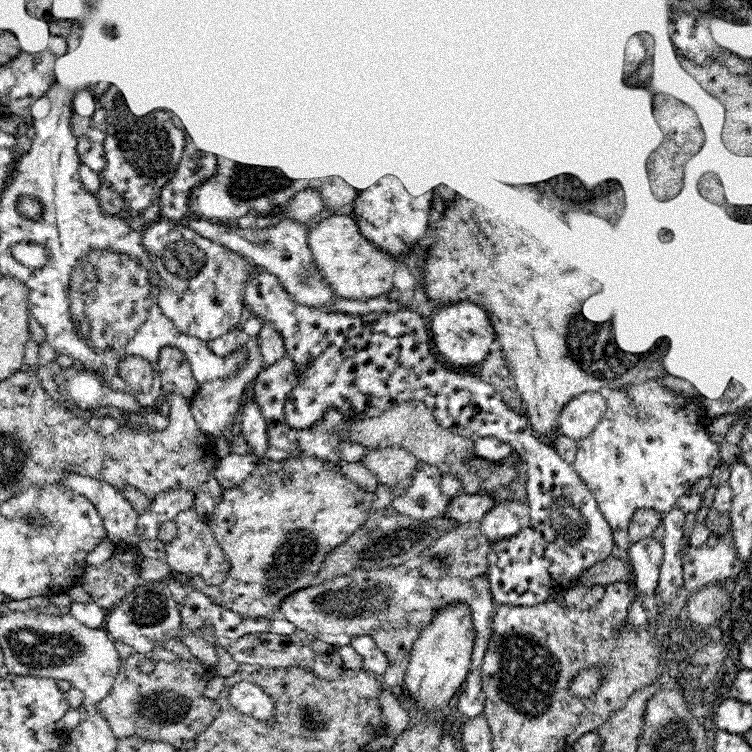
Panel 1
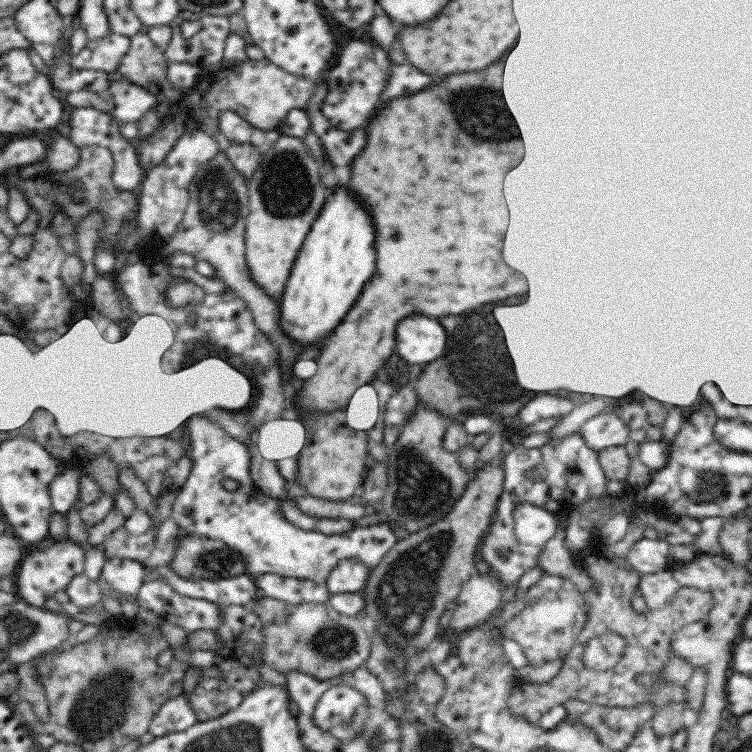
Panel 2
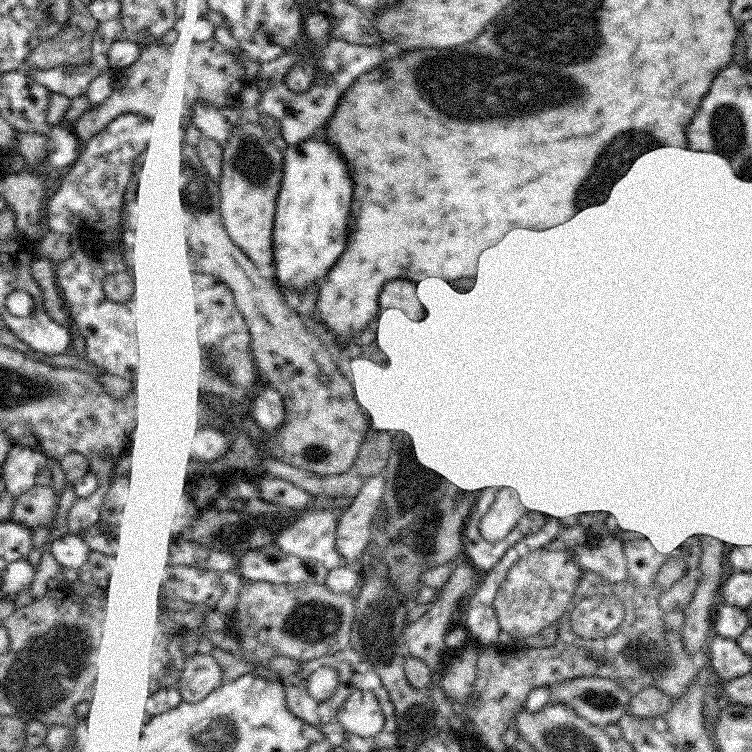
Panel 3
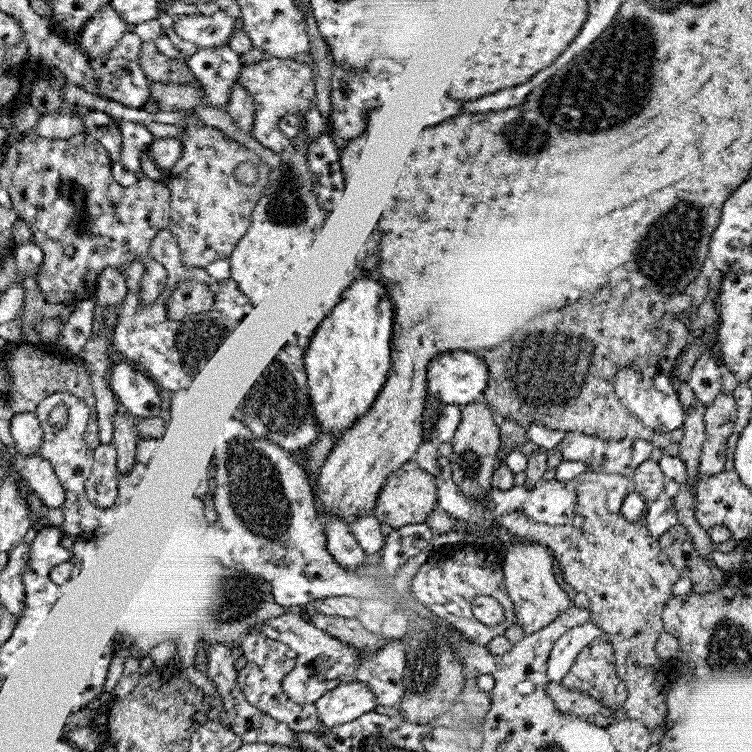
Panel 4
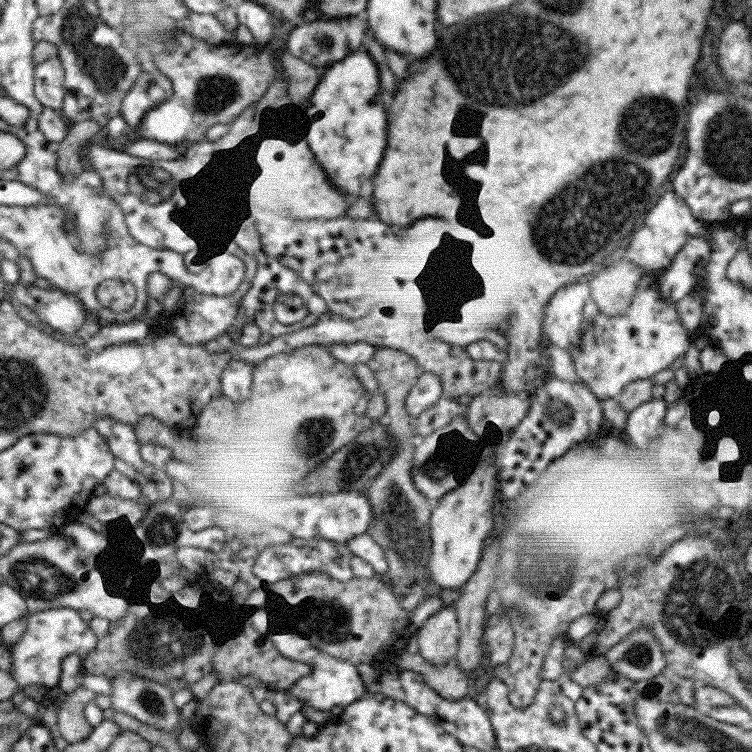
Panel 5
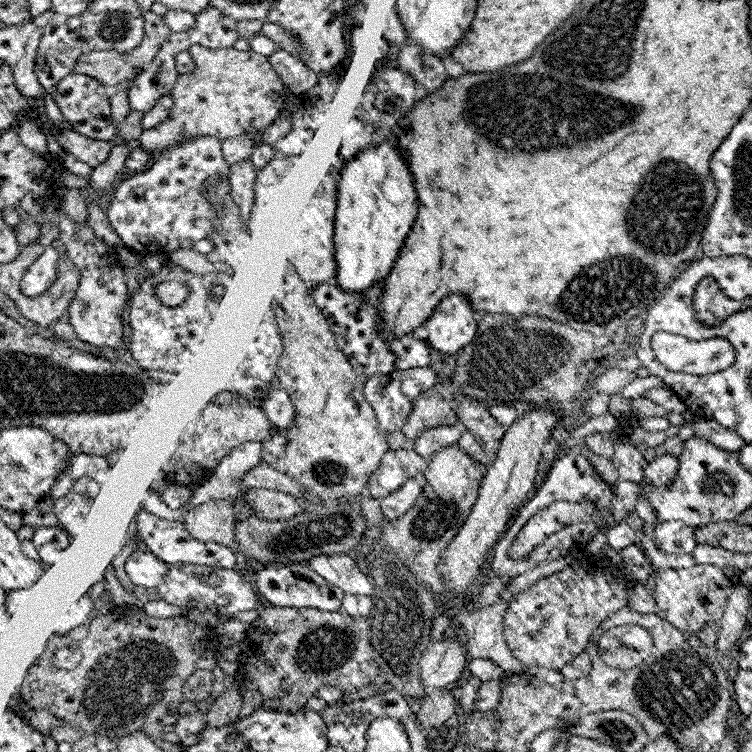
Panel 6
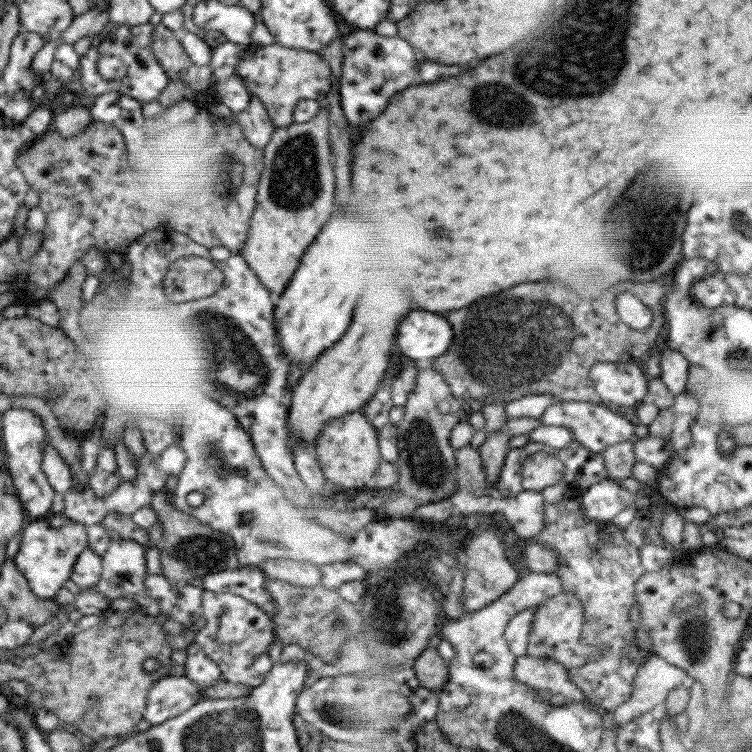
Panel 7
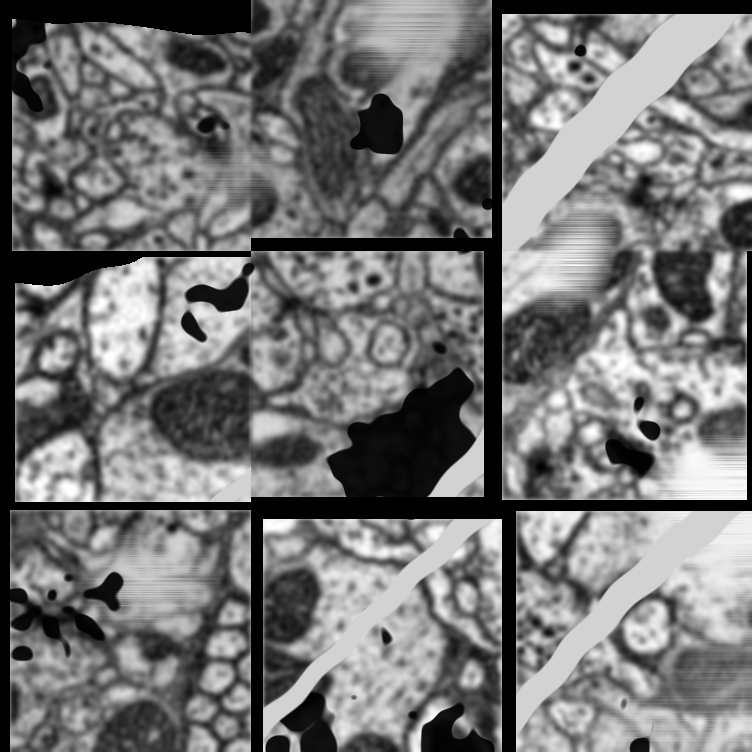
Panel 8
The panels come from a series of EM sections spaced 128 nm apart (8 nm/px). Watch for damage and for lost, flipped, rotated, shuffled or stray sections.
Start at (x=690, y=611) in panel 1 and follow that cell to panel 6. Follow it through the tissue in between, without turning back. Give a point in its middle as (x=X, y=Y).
(x=747, y=539)

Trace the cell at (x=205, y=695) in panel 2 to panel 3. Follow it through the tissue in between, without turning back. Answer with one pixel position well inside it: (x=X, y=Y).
(x=202, y=676)

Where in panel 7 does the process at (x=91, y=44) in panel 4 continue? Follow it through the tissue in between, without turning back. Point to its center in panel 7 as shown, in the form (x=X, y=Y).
(x=130, y=6)

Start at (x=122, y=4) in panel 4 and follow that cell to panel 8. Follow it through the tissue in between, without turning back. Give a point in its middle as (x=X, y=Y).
(x=107, y=54)

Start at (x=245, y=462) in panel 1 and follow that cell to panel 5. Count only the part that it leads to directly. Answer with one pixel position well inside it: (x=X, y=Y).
(x=236, y=380)

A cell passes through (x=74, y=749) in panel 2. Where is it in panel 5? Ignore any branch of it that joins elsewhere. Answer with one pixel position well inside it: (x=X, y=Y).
(x=131, y=751)

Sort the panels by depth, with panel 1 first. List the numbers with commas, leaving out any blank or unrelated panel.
1, 5, 8, 6, 3, 2, 7, 4

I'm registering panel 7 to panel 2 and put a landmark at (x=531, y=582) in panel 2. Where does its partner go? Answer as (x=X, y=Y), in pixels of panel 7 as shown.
(x=533, y=575)

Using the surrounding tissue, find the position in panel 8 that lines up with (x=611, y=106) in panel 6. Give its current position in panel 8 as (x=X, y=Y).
(x=294, y=668)

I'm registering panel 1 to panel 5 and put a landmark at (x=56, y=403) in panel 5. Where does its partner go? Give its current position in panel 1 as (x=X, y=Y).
(x=59, y=473)

